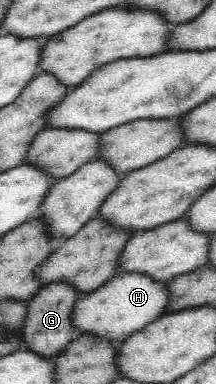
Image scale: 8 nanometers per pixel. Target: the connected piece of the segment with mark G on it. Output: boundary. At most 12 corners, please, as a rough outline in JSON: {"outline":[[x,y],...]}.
{"outline":[[52,281],[28,301],[25,348],[51,358],[80,335],[76,285]]}

